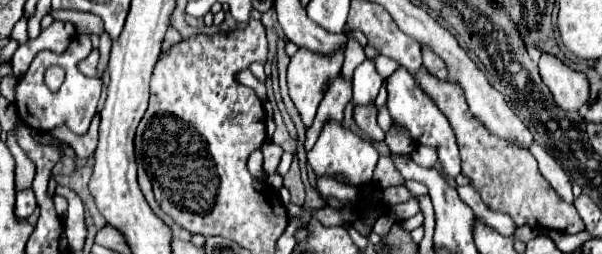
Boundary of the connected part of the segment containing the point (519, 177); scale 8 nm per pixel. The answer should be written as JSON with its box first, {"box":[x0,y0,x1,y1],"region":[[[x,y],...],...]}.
{"box":[421,67,585,233],"region":[[[421,67],[421,71],[421,89],[435,101],[457,135],[457,145],[463,159],[461,173],[471,179],[471,185],[481,193],[483,201],[491,209],[509,213],[519,227],[529,225],[533,229],[541,227],[565,233],[579,233],[585,229],[585,223],[579,217],[577,209],[555,193],[549,181],[539,173],[537,161],[529,151],[517,149],[515,145],[509,145],[509,141],[501,141],[501,137],[489,133],[485,125],[481,125],[481,121],[477,121],[477,117],[473,117],[473,113],[469,111],[465,95],[461,93],[461,87],[457,83],[437,81],[437,77],[433,77],[425,67]]]}

